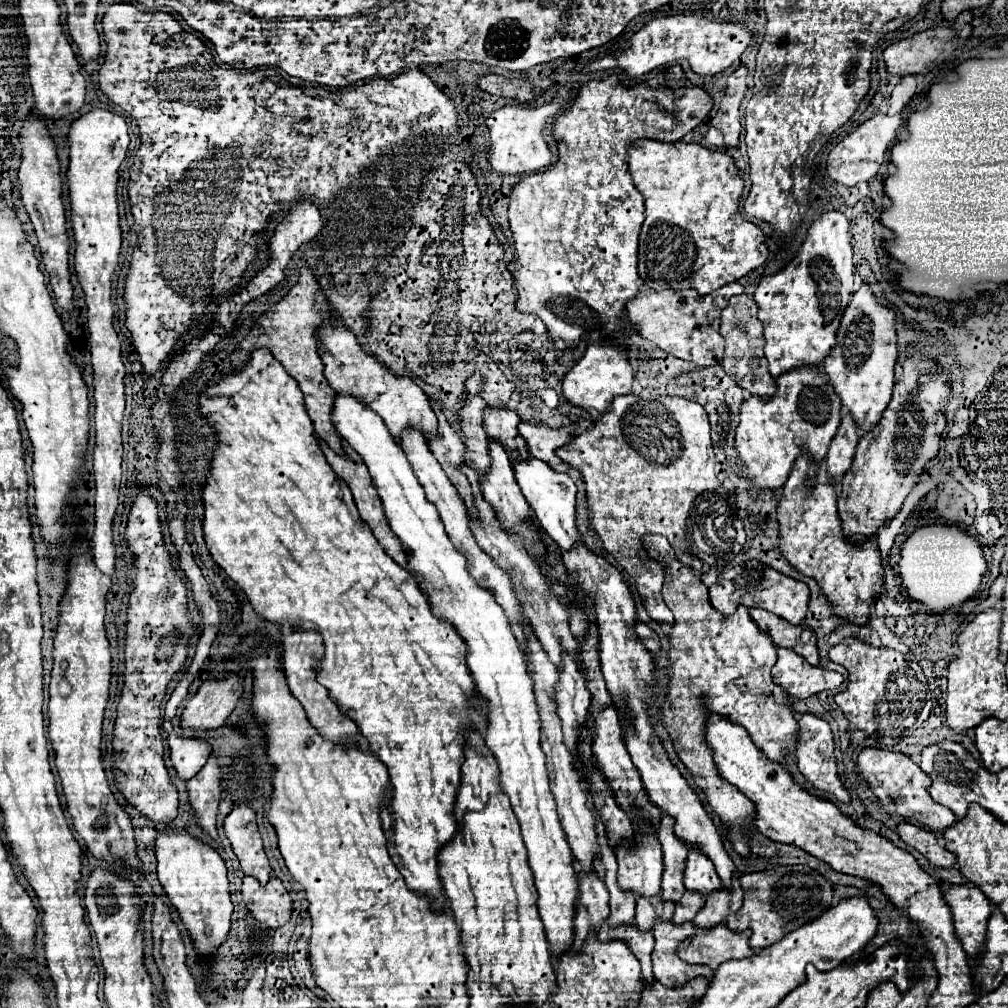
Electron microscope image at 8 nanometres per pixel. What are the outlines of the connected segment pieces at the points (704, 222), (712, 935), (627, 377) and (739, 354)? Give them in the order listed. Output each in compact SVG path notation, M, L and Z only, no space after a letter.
M635 140L629 148L629 172L637 190L645 196L645 222L639 236L639 276L655 292L673 288L693 288L699 294L737 282L767 260L767 246L763 232L739 214L739 196L743 192L743 178L725 152L713 152L695 142L659 142Z
M723 924L711 930L697 928L695 936L679 946L679 958L689 964L705 964L711 970L715 970L719 968L719 964L727 960L753 956L755 950L749 946L749 938L751 938L751 930L737 934Z
M589 344L585 356L563 378L563 394L573 406L579 406L583 410L605 412L611 406L615 396L631 392L633 376L635 376L635 372L627 358L627 346L623 346L623 344Z
M739 294L733 296L727 304L727 308L721 314L721 328L719 328L721 336L725 338L725 358L723 358L723 370L749 394L753 396L773 396L777 386L775 380L771 378L771 374L767 372L767 360L763 356L763 346L765 346L765 338L763 338L763 326L757 320L757 306L755 300L747 294Z

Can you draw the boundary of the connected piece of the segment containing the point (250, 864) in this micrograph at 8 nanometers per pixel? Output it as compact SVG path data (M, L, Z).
M247 804L235 806L227 814L223 822L223 830L231 842L235 856L241 862L241 870L247 876L257 878L261 884L267 884L271 878L271 864L261 844L255 812Z

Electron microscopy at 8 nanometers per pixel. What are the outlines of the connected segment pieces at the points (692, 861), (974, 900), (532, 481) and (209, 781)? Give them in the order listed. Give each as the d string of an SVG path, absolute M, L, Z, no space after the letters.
M689 848L687 868L685 868L685 888L689 892L699 892L703 896L709 896L711 892L723 888L711 860L705 858L695 848Z
M951 886L945 900L953 912L955 932L963 942L963 950L969 958L979 956L985 944L987 920L993 912L991 902L975 886Z
M509 450L507 454L511 456L511 466L515 468L517 484L521 486L523 496L531 504L531 510L535 512L535 518L539 520L541 528L563 550L569 550L571 546L575 546L575 542L581 540L577 524L575 524L575 494L577 494L575 482L569 478L569 474L555 472L553 468L549 468L547 464L543 464L543 460L535 460L531 454L529 454L527 460L523 460L519 456L519 452L515 452L515 450Z
M211 756L207 760L207 764L199 770L199 774L187 782L189 804L197 816L197 824L213 840L217 840L215 818L217 818L217 806L219 806L219 798L221 798L219 776L221 776L221 770L217 766L215 756Z

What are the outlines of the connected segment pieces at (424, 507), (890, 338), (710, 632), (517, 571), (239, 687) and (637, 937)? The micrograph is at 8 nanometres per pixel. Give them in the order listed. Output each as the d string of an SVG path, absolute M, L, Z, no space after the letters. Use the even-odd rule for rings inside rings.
M337 392L335 400L333 400L333 426L337 428L341 438L347 440L349 446L363 458L363 462L365 462L365 466L373 478L373 484L379 492L379 498L383 502L383 510L385 510L385 518L389 522L389 528L397 534L397 538L403 544L403 550L407 556L407 570L417 580L419 590L427 596L431 610L435 610L435 616L439 616L439 620L447 620L453 628L457 628L459 636L463 636L463 642L467 644L467 668L475 680L477 692L487 700L487 720L489 722L487 722L487 730L485 730L485 742L487 742L487 748L495 754L495 758L499 762L501 788L511 798L511 808L513 808L513 812L521 824L521 836L523 836L523 842L529 850L529 866L533 870L535 888L539 892L537 908L539 908L539 916L541 916L543 926L545 926L549 950L553 956L559 956L559 952L567 952L567 948L571 948L571 944L573 944L575 926L571 924L571 916L575 914L575 900L579 900L579 886L575 884L573 854L571 854L571 848L563 836L563 828L559 824L557 810L555 810L555 800L553 800L551 790L549 790L545 754L539 746L539 714L537 714L537 704L535 704L535 696L533 696L533 684L531 684L531 678L529 678L527 666L525 666L525 656L523 656L513 632L511 632L511 626L509 626L509 620L507 620L503 608L495 602L491 592L487 592L487 588L481 588L475 582L475 578L471 578L471 574L467 572L465 556L461 552L457 552L457 548L451 544L451 540L443 528L443 522L439 518L437 508L425 498L425 492L423 492L419 480L415 478L401 446L387 432L383 418L379 418L379 414L371 412L371 408L367 408L363 404L363 400L355 400L355 396L347 396L347 394Z
M861 284L859 292L853 294L839 332L833 354L825 360L823 370L831 380L833 390L841 398L841 406L847 408L853 422L861 432L869 432L887 408L895 384L895 362L897 362L897 336L895 336L895 312L887 306L877 304L871 288Z
M659 534L643 536L643 548L665 570L663 600L675 616L675 624L671 626L671 632L669 632L669 652L667 652L667 660L669 660L667 670L671 670L671 678L669 678L669 684L667 684L665 702L661 704L661 716L663 716L661 722L667 728L681 762L693 774L695 784L705 792L705 796L711 804L711 810L715 814L719 814L723 824L729 826L729 840L731 840L733 848L739 854L747 856L749 846L747 846L745 828L753 822L755 806L753 806L751 800L747 800L745 794L737 792L737 788L733 788L729 782L721 780L721 776L717 772L717 766L711 760L713 754L711 754L709 746L705 744L705 714L703 712L711 710L713 714L727 716L735 724L743 724L747 728L749 736L755 740L757 748L761 748L767 758L771 758L775 762L783 762L785 754L789 754L789 750L797 744L797 740L795 740L797 738L797 720L791 712L791 706L787 706L787 700L789 700L787 694L783 692L783 688L779 688L771 680L771 668L775 666L775 660L777 660L777 648L773 646L771 638L767 634L763 634L759 630L759 626L751 620L747 608L739 606L733 616L723 616L721 612L715 612L715 608L709 604L709 598L707 598L707 586L701 582L699 576L695 576L691 572L691 568L683 566L675 558L675 552L673 552L671 544L663 536L659 536ZM701 694L707 696L707 708L701 702Z
M465 462L459 466L459 470L467 476L469 484L471 484L471 492L473 492L473 502L477 508L477 516L473 516L471 512L467 516L471 516L471 530L475 532L475 538L479 540L479 546L489 554L495 556L495 560L499 560L499 564L503 564L503 568L507 568L511 572L511 580L515 584L515 590L519 592L519 600L523 600L523 604L527 604L527 620L533 626L537 638L541 640L543 648L549 652L551 662L561 668L561 638L557 634L559 624L567 624L567 610L563 610L563 604L559 604L559 600L555 600L555 596L551 596L551 592L547 592L547 584L543 584L543 576L539 576L539 568L535 564L535 560L531 560L531 556L527 556L527 552L523 552L523 548L519 548L519 544L515 544L515 540L509 540L507 534L503 532L503 528L499 528L499 520L495 520L495 510L483 502L483 494L481 494L481 486L479 486L479 476L477 472L467 466Z
M227 674L223 680L207 680L181 714L181 728L215 730L225 724L243 694L243 680Z
M605 922L603 928L599 930L599 940L607 942L607 940L623 940L631 952L635 954L635 958L641 962L643 968L643 980L647 984L653 984L653 972L651 972L651 952L655 946L655 940L651 936L651 932L639 932L637 926L619 926L619 928L609 928L609 924Z

